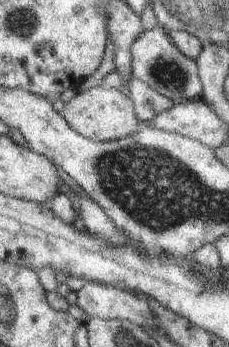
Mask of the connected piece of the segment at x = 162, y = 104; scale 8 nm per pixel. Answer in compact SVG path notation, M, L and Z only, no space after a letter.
M134 77L129 85L129 98L133 101L134 111L143 124L150 122L175 104Z

